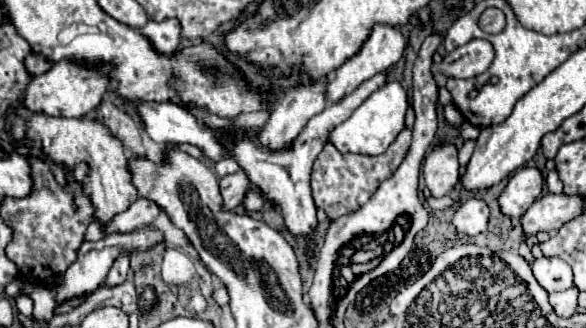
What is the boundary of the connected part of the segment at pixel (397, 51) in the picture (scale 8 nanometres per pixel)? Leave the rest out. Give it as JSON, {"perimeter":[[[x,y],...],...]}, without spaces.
{"perimeter":[[[384,24],[374,26],[374,30],[372,30],[370,38],[364,42],[362,50],[360,50],[356,56],[352,56],[350,60],[346,60],[346,62],[334,72],[334,76],[328,80],[328,84],[326,84],[326,100],[330,100],[330,102],[340,102],[344,96],[348,96],[352,90],[356,90],[364,80],[372,78],[372,76],[378,74],[378,72],[388,70],[392,64],[396,64],[396,62],[402,58],[404,48],[406,48],[406,40],[404,40],[404,36],[400,34],[398,28],[394,28],[394,26],[384,26]]]}

